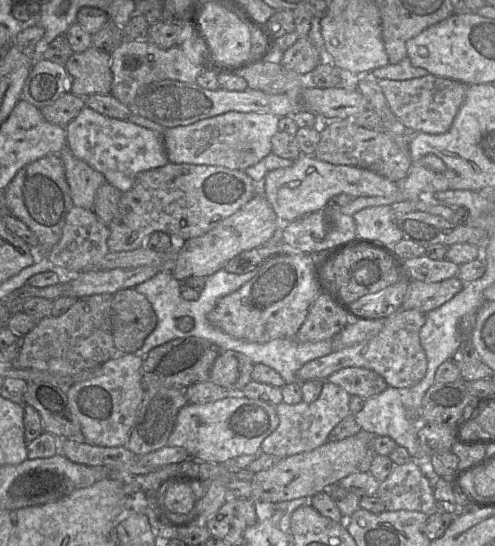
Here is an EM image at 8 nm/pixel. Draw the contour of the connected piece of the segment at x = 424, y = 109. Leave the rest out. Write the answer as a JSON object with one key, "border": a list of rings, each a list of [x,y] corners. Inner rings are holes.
{"border":[[[428,74],[409,80],[376,80],[394,115],[411,132],[427,134],[446,133],[465,102],[467,88],[464,83]]]}

